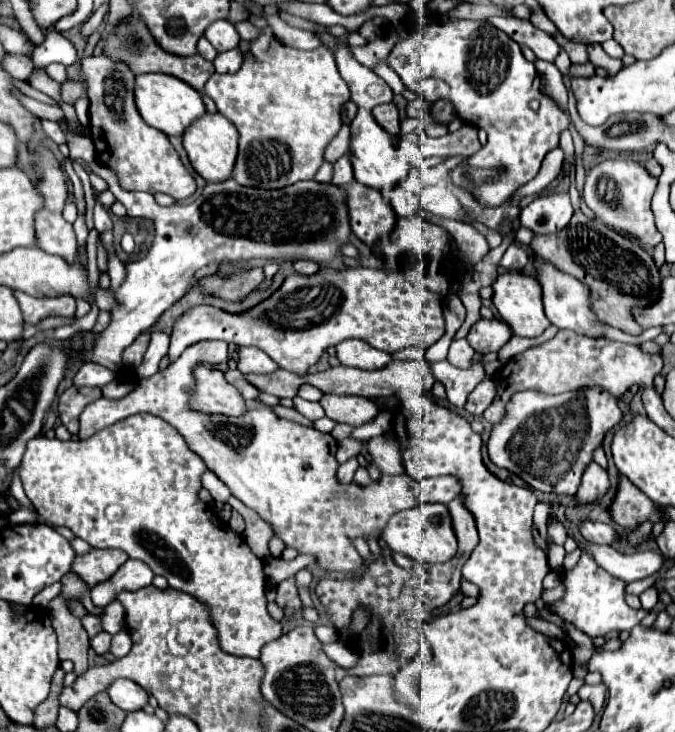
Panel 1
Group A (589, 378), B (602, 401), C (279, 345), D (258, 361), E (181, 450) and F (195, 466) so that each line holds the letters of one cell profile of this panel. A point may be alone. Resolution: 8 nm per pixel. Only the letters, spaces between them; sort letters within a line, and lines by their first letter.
A
B
C
D
E F

